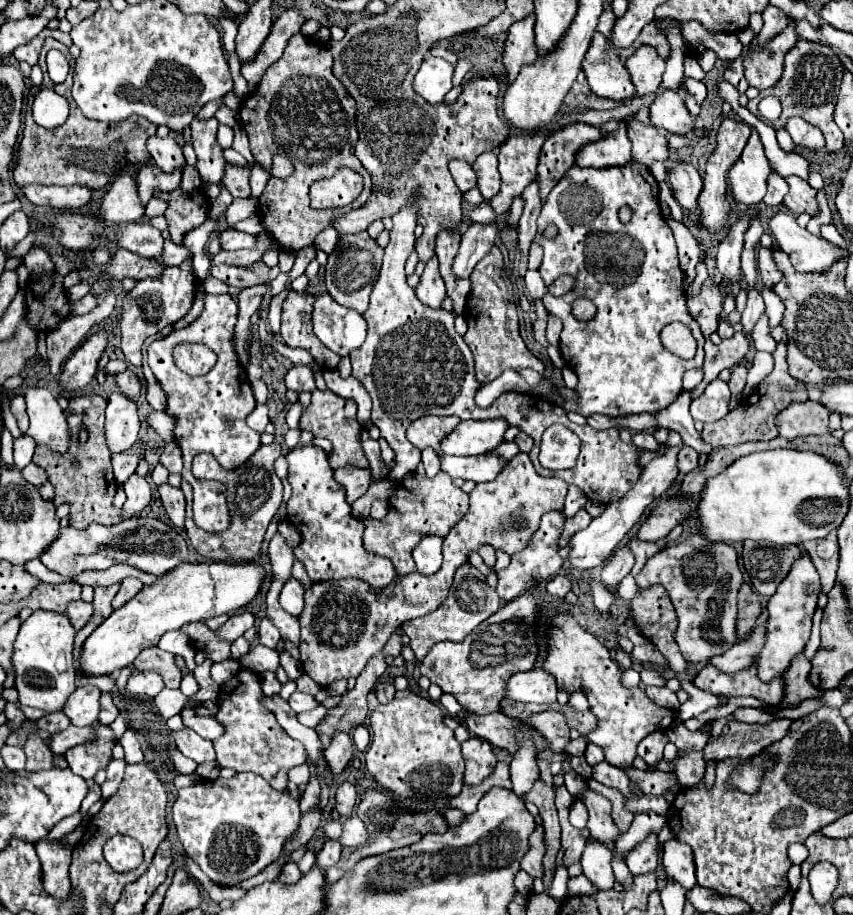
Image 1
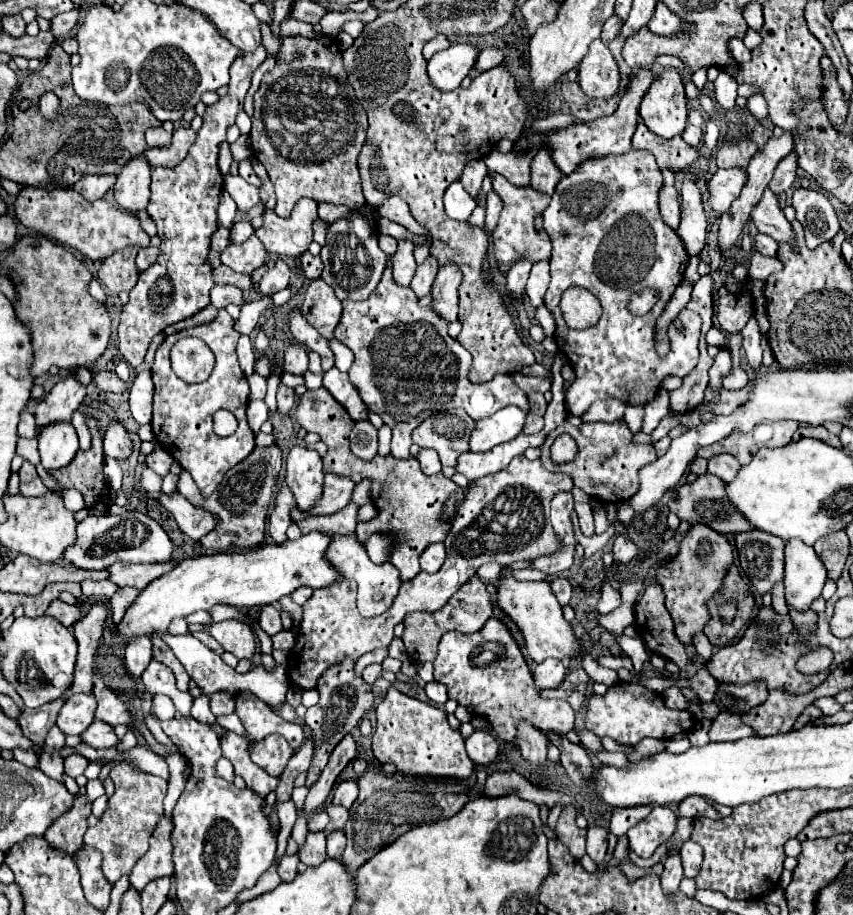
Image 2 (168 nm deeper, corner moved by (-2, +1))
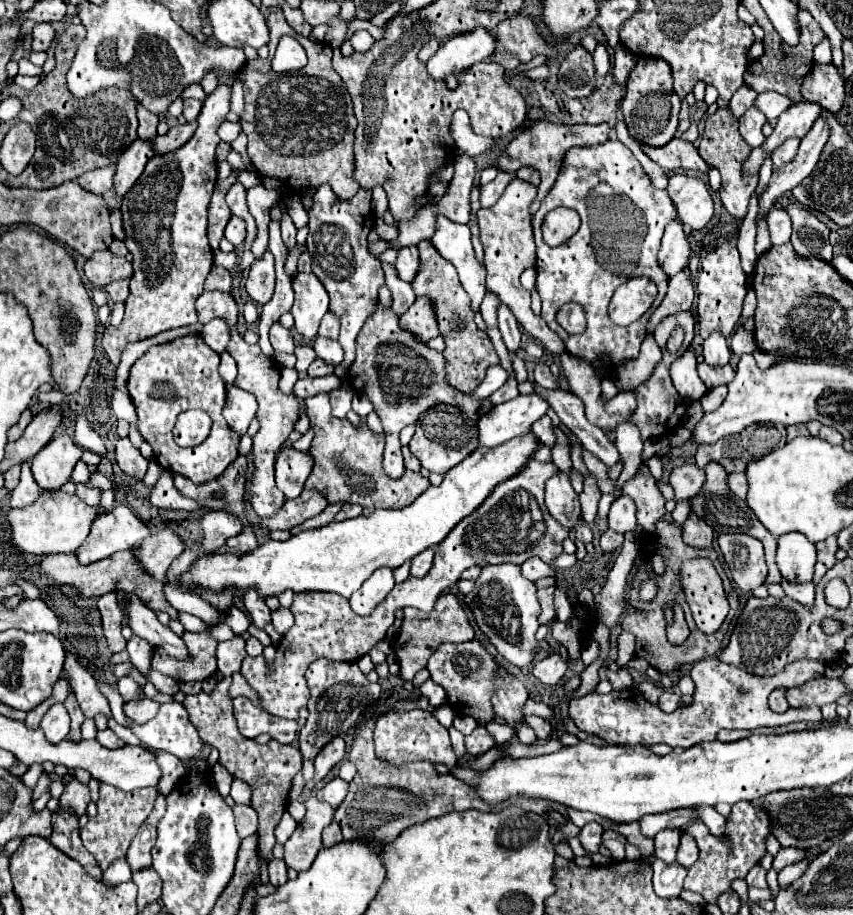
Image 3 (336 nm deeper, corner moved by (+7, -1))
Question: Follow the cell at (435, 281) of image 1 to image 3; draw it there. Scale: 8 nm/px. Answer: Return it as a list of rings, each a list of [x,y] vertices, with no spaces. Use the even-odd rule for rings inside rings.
[[[410,245],[410,247],[402,247],[398,249],[398,257],[396,257],[396,263],[394,267],[398,269],[398,277],[402,281],[408,281],[416,277],[418,273],[418,247],[416,245]]]

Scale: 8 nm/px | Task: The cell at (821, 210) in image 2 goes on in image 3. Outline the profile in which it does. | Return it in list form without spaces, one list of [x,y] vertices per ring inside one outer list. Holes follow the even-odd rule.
[[[798,203],[788,205],[788,215],[794,225],[792,233],[792,247],[796,253],[804,257],[816,257],[822,261],[832,261],[832,245],[828,241],[830,229],[816,219],[808,209],[800,207]]]

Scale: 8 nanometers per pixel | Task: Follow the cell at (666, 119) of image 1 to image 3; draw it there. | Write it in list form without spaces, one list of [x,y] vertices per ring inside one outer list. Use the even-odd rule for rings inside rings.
[[[638,57],[636,67],[626,79],[626,93],[620,101],[620,111],[628,127],[630,137],[650,147],[666,145],[678,129],[680,97],[672,87],[672,71],[664,59],[658,57]]]

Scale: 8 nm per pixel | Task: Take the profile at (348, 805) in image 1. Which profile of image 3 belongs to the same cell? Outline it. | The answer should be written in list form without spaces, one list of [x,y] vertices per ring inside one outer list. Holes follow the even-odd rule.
[[[334,777],[332,781],[328,781],[324,787],[320,787],[316,791],[316,797],[320,801],[326,801],[332,809],[336,809],[342,803],[342,799],[346,797],[346,793],[348,793],[348,783],[342,781],[340,777]]]

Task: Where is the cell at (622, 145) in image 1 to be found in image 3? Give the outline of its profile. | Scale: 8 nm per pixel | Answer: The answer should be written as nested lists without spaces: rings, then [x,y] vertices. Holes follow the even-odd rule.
[[[540,121],[536,123],[534,127],[522,131],[494,161],[496,169],[502,169],[502,171],[510,171],[510,173],[516,173],[520,167],[528,165],[528,167],[534,167],[540,171],[540,191],[538,191],[538,197],[534,199],[532,207],[530,207],[530,213],[534,215],[534,211],[538,211],[542,199],[546,197],[546,193],[552,189],[554,181],[556,181],[556,175],[560,171],[560,163],[562,163],[562,157],[564,153],[570,149],[570,147],[576,147],[576,145],[596,145],[596,143],[606,143],[608,141],[608,125],[606,123],[600,123],[600,125],[560,125],[560,123],[548,123],[548,121]]]

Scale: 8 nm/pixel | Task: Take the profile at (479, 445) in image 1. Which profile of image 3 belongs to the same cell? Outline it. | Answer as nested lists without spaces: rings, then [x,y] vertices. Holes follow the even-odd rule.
[[[536,391],[530,395],[518,395],[498,407],[492,407],[490,413],[482,415],[478,421],[480,447],[496,447],[504,441],[514,439],[516,435],[526,435],[534,421],[546,415],[550,403],[542,399]]]

